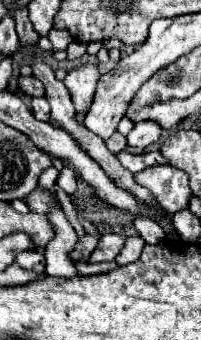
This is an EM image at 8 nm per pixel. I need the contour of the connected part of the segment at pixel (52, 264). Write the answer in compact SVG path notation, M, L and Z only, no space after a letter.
M53 210L49 214L49 222L55 226L55 238L43 250L45 260L47 260L45 272L49 276L61 276L61 278L81 276L71 260L71 252L77 244L77 234L73 226L67 222L61 210Z

